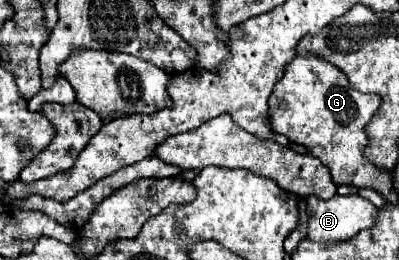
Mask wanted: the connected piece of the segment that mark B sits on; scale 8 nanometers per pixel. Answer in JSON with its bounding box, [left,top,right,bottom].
[306,194,376,242]

